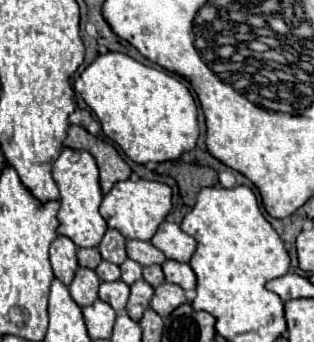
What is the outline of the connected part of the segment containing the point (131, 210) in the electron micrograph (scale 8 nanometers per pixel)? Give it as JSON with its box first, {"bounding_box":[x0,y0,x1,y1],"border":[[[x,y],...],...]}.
{"bounding_box":[100,178,172,240],"border":[[[128,178],[122,182],[116,182],[112,190],[104,196],[100,204],[100,214],[108,222],[108,228],[118,230],[124,238],[136,238],[136,240],[150,240],[160,222],[168,216],[172,208],[172,190],[170,186],[162,182],[142,180],[142,178]]]}

